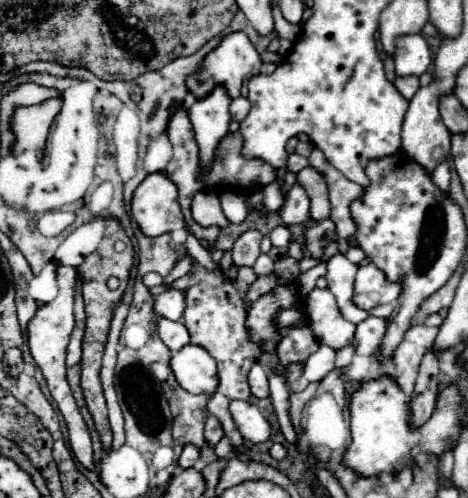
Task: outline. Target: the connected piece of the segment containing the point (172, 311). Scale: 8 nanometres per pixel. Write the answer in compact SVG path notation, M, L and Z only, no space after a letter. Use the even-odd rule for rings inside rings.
M167 289L155 297L155 313L171 321L179 321L185 311L185 291Z

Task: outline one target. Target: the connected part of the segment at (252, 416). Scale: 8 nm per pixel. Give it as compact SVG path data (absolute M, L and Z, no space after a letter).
M233 401L231 403L231 415L243 435L243 439L251 443L263 443L271 435L269 421L263 417L261 409L255 403L249 401Z

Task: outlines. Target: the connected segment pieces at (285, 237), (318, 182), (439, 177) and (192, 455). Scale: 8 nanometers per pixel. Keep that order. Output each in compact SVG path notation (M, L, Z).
M279 225L279 227L275 227L275 229L271 231L271 243L275 245L275 247L287 245L289 239L291 239L291 231L289 231L287 225Z
M305 167L303 171L297 173L297 181L305 187L311 199L311 217L315 221L329 217L329 191L325 183L325 175L317 171L315 167Z
M443 161L443 163L441 163L441 165L431 173L431 179L433 179L435 187L437 187L443 195L447 195L447 191L449 191L449 179L451 179L449 165Z
M189 443L189 445L183 449L181 457L179 457L179 467L181 467L181 469L193 467L193 463L199 461L199 459L201 459L201 451L199 451L199 447L193 447L193 445Z

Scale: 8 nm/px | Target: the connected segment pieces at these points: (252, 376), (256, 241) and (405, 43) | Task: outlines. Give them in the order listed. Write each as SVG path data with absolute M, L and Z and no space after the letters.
M255 363L249 371L249 387L251 387L251 393L259 399L263 397L269 397L269 385L267 385L267 373L265 369L261 367L261 363Z
M247 231L235 241L235 245L233 245L233 263L237 267L243 267L243 265L253 267L255 259L261 255L261 249L259 249L261 237L263 235L259 231Z
M399 35L393 57L397 75L421 75L431 65L431 53L423 35Z

